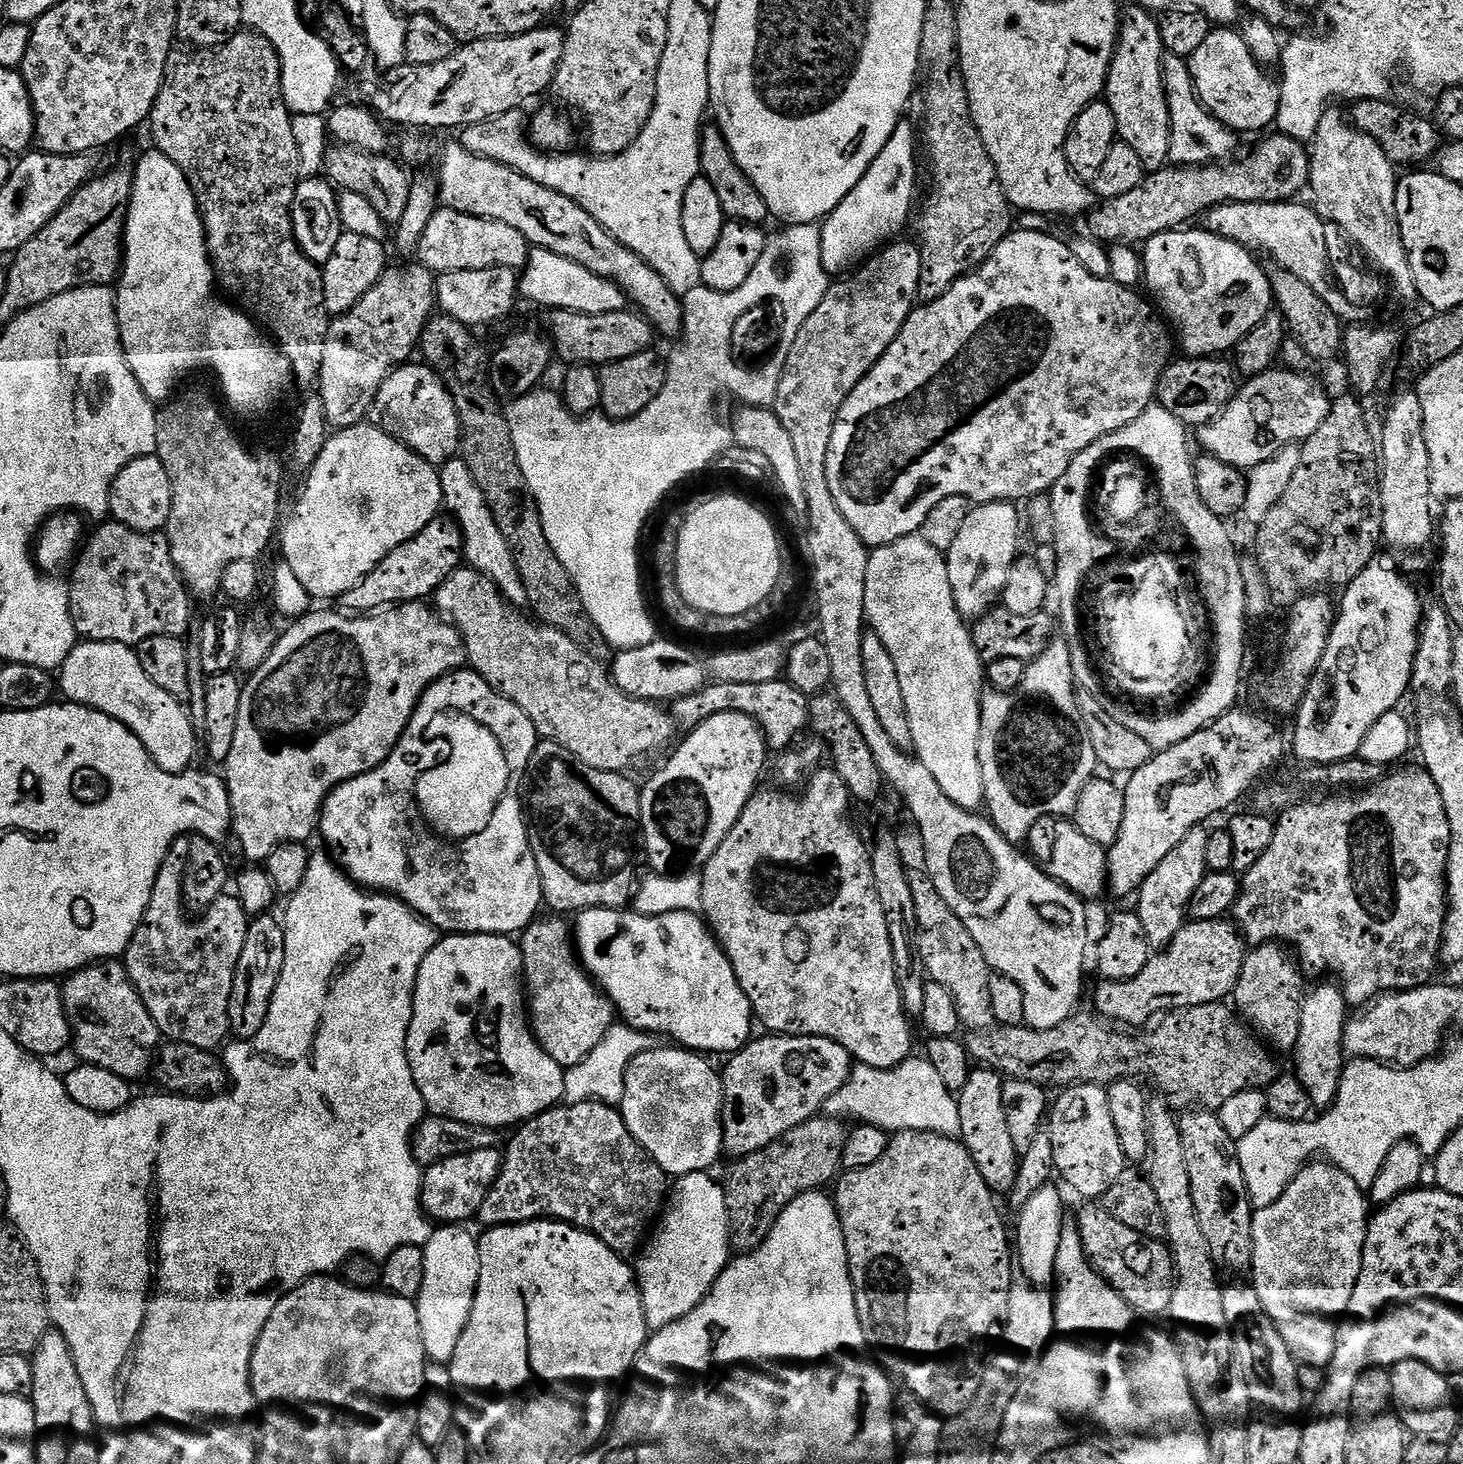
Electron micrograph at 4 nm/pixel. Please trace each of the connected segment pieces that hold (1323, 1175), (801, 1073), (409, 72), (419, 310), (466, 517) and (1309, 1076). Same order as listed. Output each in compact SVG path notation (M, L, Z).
M1309 1162L1300 1169L1278 1202L1253 1211L1254 1258L1250 1283L1256 1289L1266 1314L1274 1326L1278 1326L1284 1341L1292 1347L1297 1361L1301 1365L1327 1369L1334 1358L1338 1321L1348 1311L1350 1294L1354 1294L1354 1286L1362 1270L1370 1204L1365 1189L1360 1188L1350 1174L1331 1162L1316 1163Z
M764 1034L764 1037L753 1038L744 1045L738 1052L731 1053L729 1062L725 1068L722 1068L722 1079L724 1081L724 1151L732 1158L749 1156L758 1150L762 1150L766 1146L770 1146L770 1142L774 1142L778 1138L782 1138L786 1134L786 1130L794 1130L794 1126L802 1126L802 1122L811 1120L823 1109L824 1103L831 1095L838 1094L842 1090L844 1084L850 1079L854 1067L852 1055L842 1046L838 1046L838 1042L834 1042L830 1038L818 1038L817 1036L782 1036L779 1034Z
M541 26L530 30L526 34L518 34L517 36L501 36L498 40L474 40L465 43L463 46L457 47L456 53L450 58L446 58L442 62L434 62L434 66L418 66L417 64L411 65L407 62L401 63L395 68L389 68L385 71L384 76L374 78L373 80L363 81L360 92L359 103L363 107L373 111L381 120L392 124L409 124L412 128L456 128L455 130L463 130L477 124L478 122L486 122L489 116L497 116L498 114L506 114L515 108L523 109L524 103L527 100L532 100L535 96L540 96L544 91L553 87L556 71L562 62L562 54L564 53L564 38L565 33L560 32L556 28L548 28L549 26Z
M412 263L409 268L385 268L383 278L349 312L343 312L329 323L326 351L322 354L322 370L318 381L318 395L326 406L329 429L354 428L365 423L366 417L372 411L374 398L382 382L386 382L389 372L413 359L412 351L417 351L420 335L424 333L424 327L433 315L437 303L436 276L423 264Z
M463 458L448 460L439 469L439 473L444 495L443 507L447 509L462 530L464 559L467 567L486 574L486 578L490 578L498 586L498 590L509 604L513 606L527 605L526 586L518 574L514 554L510 554L510 546L506 546L506 538L502 538L502 530L498 530L498 522L494 522L494 518L490 514L486 494L482 494L482 486L478 486L478 482L474 482L474 474L470 474L470 466L466 466Z
M1335 983L1320 984L1312 993L1309 991L1303 997L1301 1028L1298 1030L1298 1040L1294 1049L1294 1074L1302 1082L1306 1094L1310 1094L1313 1109L1326 1110L1336 1101L1346 1063L1344 1026L1349 1015L1350 1005L1344 1001L1344 995Z

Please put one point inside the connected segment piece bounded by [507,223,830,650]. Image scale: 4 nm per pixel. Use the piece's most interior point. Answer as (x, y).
(595, 481)

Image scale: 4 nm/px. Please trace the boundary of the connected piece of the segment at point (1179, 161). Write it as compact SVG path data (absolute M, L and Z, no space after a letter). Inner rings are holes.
M1171 54L1164 57L1164 89L1170 106L1172 133L1170 134L1169 161L1176 166L1210 165L1228 162L1237 154L1237 133L1225 124L1220 124L1196 97L1196 87L1185 57Z

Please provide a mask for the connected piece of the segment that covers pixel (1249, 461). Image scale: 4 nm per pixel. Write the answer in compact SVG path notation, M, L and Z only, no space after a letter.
M1273 370L1263 372L1261 376L1253 376L1247 381L1248 384L1239 389L1236 397L1228 404L1224 413L1218 418L1203 424L1198 429L1200 444L1207 455L1218 458L1230 466L1241 470L1257 468L1262 462L1273 460L1283 448L1299 446L1308 440L1320 426L1326 422L1326 414L1330 414L1332 400L1328 392L1316 380L1304 376L1300 370Z

